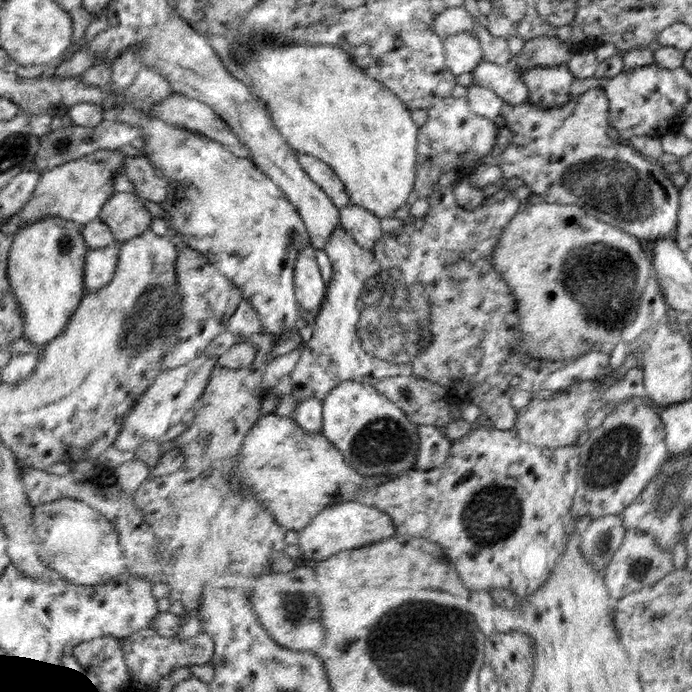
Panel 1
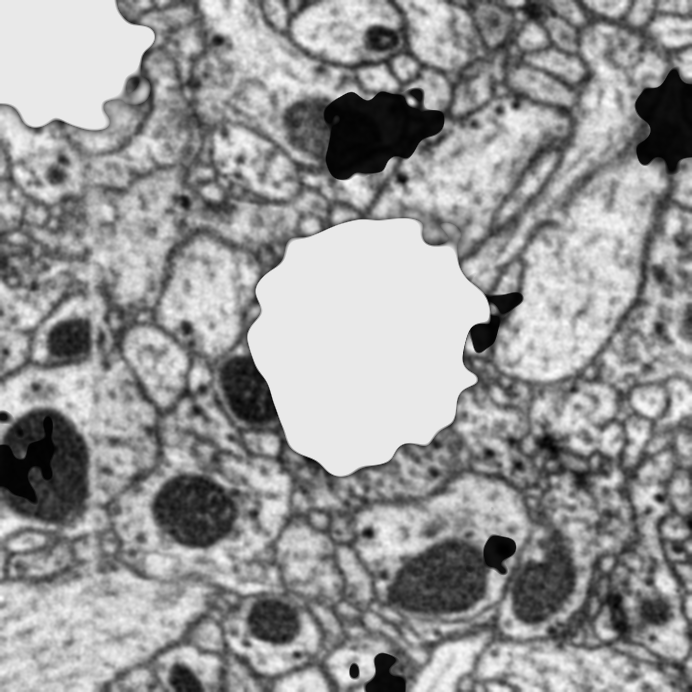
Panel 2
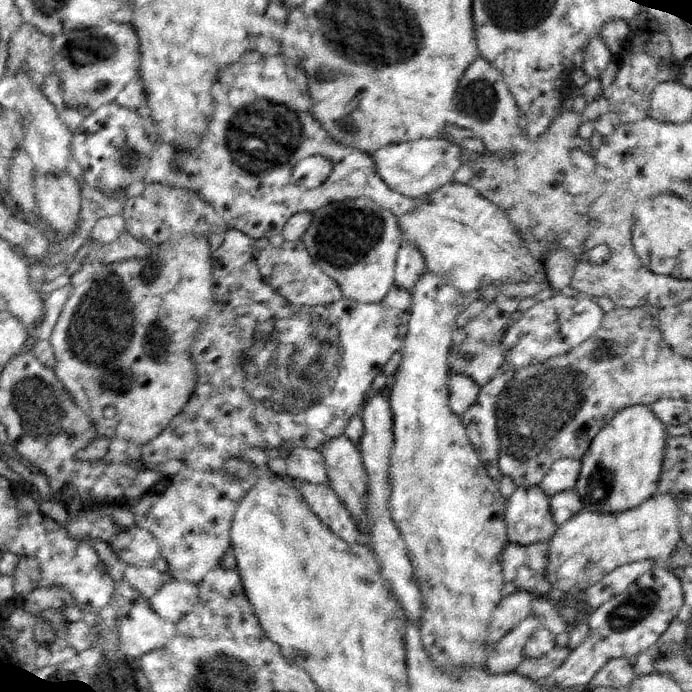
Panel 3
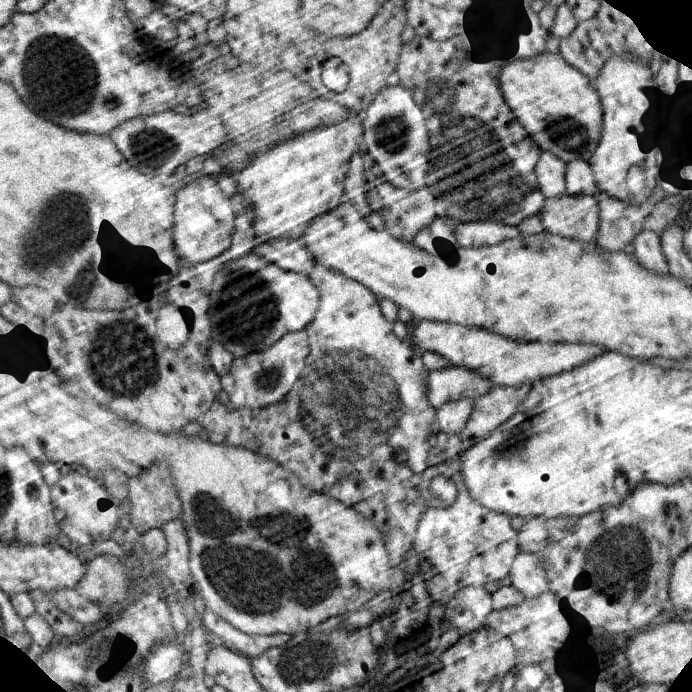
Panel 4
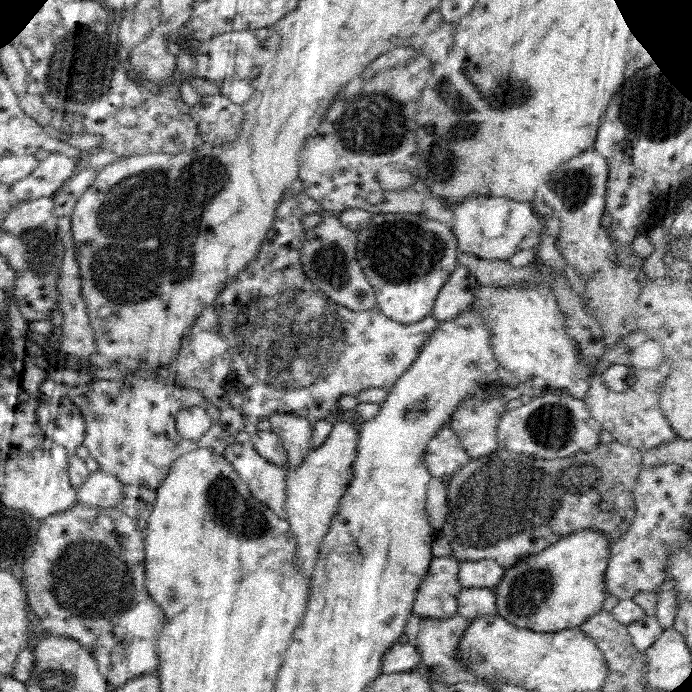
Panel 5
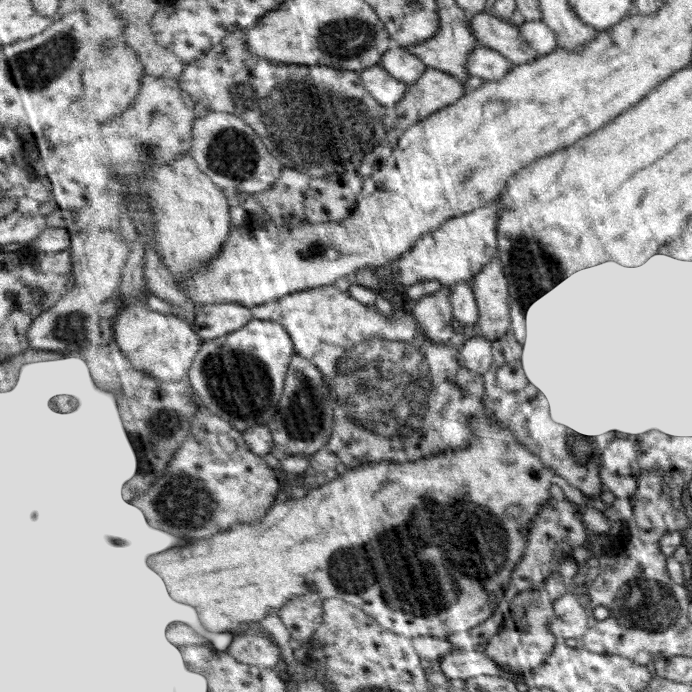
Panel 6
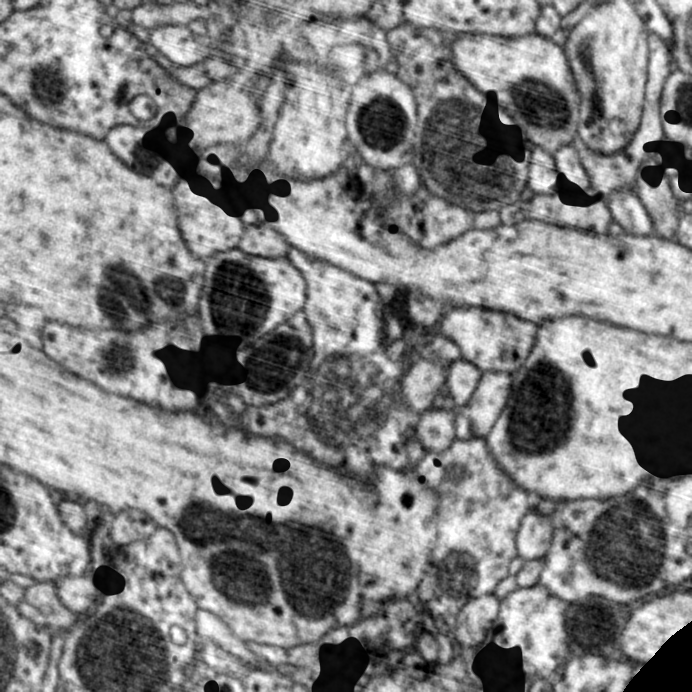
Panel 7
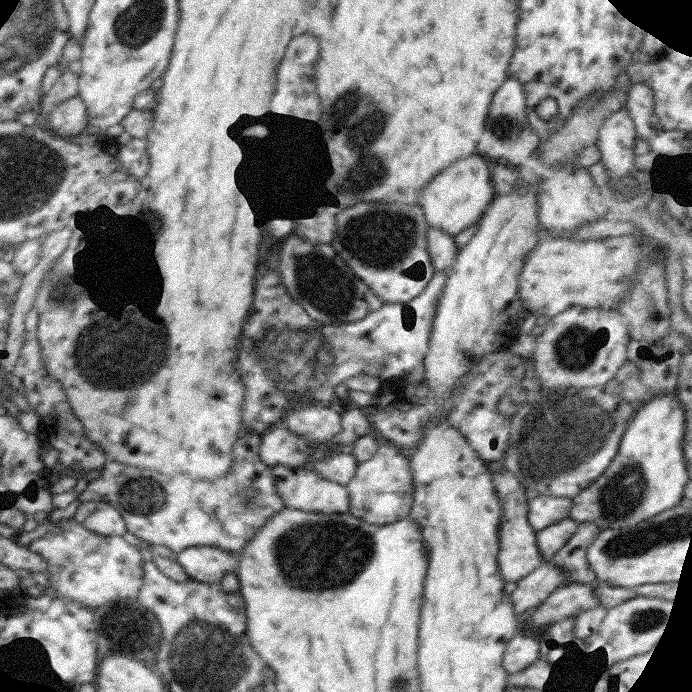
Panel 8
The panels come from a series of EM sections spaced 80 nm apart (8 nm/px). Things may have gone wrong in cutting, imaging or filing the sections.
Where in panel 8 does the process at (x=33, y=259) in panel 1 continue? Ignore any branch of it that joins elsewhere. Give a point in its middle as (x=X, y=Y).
(x=646, y=477)

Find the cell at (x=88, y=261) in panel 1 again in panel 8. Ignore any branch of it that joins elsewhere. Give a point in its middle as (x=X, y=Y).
(x=543, y=511)

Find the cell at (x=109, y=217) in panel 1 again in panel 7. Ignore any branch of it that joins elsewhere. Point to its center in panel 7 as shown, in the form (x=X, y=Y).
(x=587, y=212)

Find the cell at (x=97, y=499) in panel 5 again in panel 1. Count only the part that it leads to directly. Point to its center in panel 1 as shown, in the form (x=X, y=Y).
(x=463, y=49)

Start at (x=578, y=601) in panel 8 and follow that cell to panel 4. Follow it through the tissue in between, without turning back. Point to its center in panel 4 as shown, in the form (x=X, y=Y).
(x=680, y=265)

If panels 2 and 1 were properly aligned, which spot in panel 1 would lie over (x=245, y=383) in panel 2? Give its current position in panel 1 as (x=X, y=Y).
(x=372, y=453)

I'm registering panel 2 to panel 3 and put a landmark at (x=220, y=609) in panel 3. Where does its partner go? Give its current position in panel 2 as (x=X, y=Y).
(x=633, y=354)

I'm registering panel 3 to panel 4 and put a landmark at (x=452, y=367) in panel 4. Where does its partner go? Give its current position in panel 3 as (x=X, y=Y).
(x=356, y=451)

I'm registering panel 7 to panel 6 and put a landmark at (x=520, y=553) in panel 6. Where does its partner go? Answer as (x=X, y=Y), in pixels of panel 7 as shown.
(x=345, y=616)

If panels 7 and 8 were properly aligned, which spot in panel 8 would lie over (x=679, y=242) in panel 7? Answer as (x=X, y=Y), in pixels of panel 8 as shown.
(x=508, y=645)

